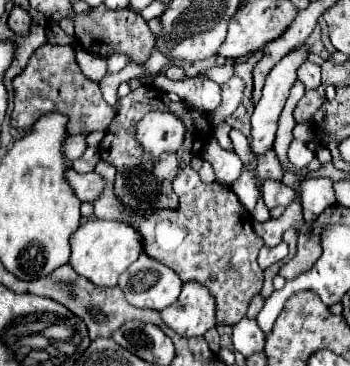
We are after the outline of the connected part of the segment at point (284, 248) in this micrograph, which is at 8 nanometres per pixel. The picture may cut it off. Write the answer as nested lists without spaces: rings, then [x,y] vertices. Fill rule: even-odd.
[[[284,241],[278,243],[276,247],[262,247],[260,255],[258,255],[258,265],[262,269],[268,269],[270,265],[282,261],[286,255],[288,255],[288,245]]]

